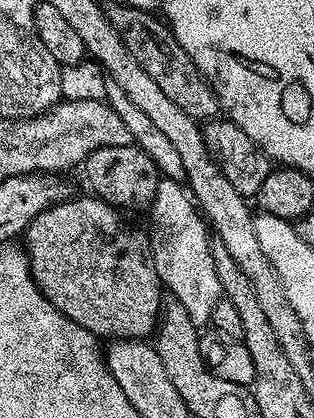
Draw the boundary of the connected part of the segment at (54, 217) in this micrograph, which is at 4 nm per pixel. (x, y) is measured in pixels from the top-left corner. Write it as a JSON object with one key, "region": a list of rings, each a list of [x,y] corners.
{"region":[[[70,199],[59,201],[47,211],[41,211],[24,232],[24,250],[30,259],[30,272],[38,288],[64,313],[93,335],[107,340],[141,339],[155,334],[164,306],[164,288],[154,268],[150,253],[150,237],[145,230],[137,231],[121,219],[119,212],[103,199]]]}

